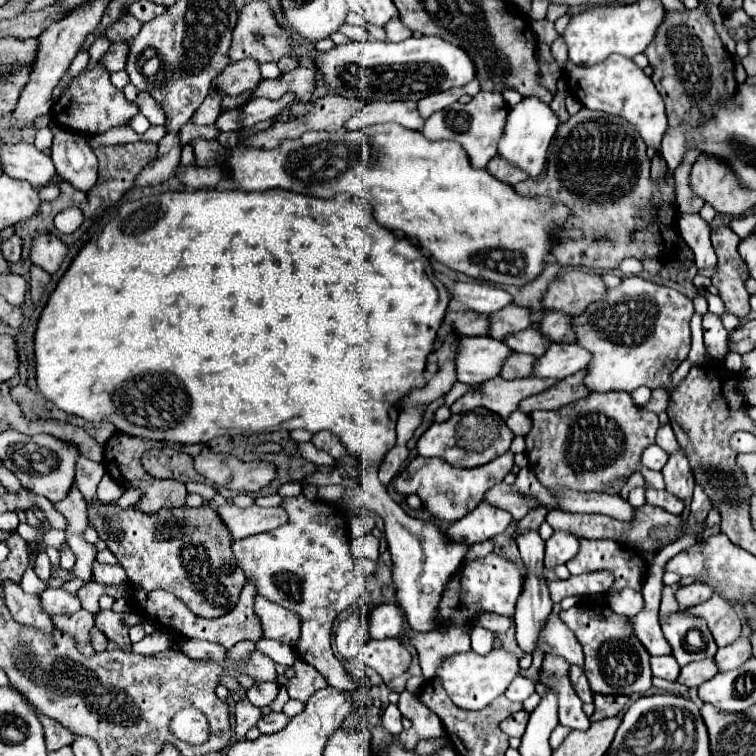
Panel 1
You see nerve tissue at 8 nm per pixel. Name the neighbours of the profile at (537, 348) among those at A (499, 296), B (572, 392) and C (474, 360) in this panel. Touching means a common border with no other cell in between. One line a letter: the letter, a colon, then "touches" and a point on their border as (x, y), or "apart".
A: apart
B: apart
C: touches (508, 345)

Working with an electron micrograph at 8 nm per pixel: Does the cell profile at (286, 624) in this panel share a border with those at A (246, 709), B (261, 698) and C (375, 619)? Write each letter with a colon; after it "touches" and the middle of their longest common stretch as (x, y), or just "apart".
A: apart
B: apart
C: apart

